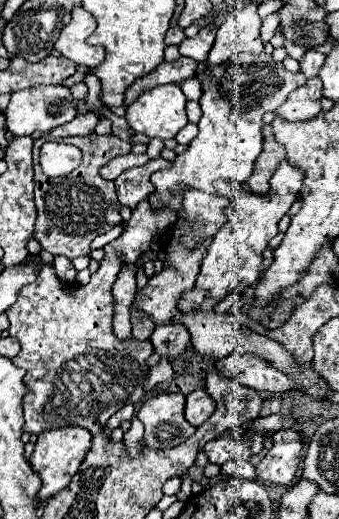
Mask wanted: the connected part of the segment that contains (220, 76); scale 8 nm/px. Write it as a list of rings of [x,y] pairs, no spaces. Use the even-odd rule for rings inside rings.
[[[261,51],[259,55],[237,55],[233,61],[225,61],[217,67],[209,67],[201,73],[203,97],[201,97],[201,121],[197,123],[199,133],[187,145],[187,149],[175,157],[169,169],[151,173],[151,181],[157,191],[151,195],[153,207],[173,207],[181,211],[179,185],[189,185],[213,193],[213,181],[223,177],[227,181],[243,183],[251,177],[255,159],[263,149],[263,115],[275,111],[291,91],[305,85],[301,73],[285,69],[283,61],[275,61],[271,53]],[[173,191],[173,193],[171,193]]]

